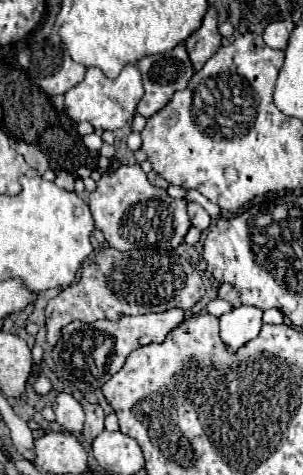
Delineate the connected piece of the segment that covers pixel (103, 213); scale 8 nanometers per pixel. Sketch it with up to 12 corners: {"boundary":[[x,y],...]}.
{"boundary":[[137,165],[89,197],[109,247],[171,251],[191,227],[185,199]]}

